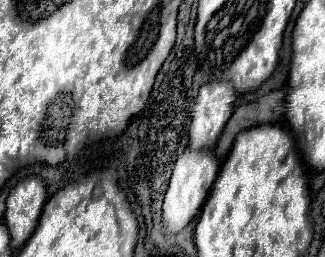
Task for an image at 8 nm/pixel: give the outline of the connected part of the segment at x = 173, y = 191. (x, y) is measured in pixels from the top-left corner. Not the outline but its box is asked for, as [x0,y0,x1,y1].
[163,148,219,234]

